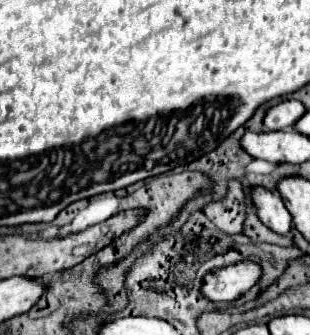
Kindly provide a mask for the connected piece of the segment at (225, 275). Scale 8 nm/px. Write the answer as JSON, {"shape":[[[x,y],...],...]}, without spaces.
{"shape":[[[242,260],[224,268],[212,268],[204,274],[200,292],[212,302],[234,302],[242,298],[262,278],[262,266]]]}

